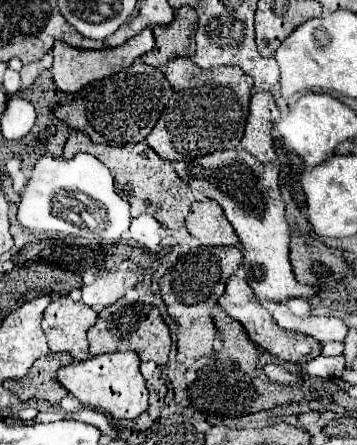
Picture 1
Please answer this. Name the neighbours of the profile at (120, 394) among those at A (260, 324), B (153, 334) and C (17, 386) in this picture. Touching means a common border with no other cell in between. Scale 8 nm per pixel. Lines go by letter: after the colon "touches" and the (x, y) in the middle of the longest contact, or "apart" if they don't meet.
A: apart
B: touches (120, 352)
C: touches (57, 378)

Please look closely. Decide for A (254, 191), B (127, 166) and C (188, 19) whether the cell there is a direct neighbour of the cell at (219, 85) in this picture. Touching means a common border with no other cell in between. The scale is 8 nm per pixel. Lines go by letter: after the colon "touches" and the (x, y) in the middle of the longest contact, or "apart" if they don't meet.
A: touches (205, 153)
B: touches (156, 153)
C: touches (177, 57)

